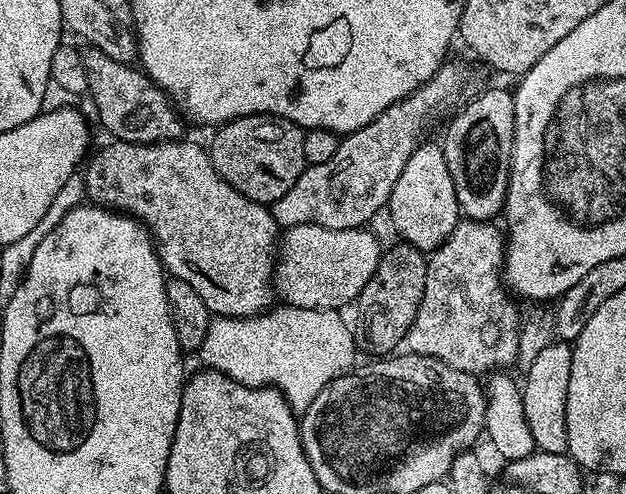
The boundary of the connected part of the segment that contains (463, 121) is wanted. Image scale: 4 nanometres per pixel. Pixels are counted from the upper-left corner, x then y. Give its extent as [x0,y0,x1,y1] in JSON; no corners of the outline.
[441,87,515,220]

